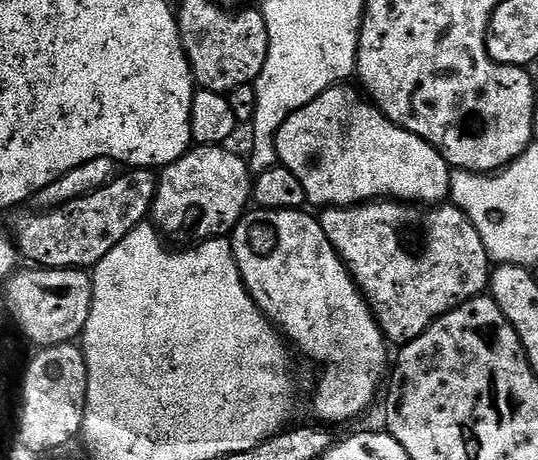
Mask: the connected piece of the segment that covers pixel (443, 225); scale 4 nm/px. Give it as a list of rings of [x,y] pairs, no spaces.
[[[386,198],[348,208],[327,208],[320,213],[319,219],[331,246],[349,267],[353,281],[368,300],[390,345],[410,344],[440,316],[482,295],[490,287],[491,261],[483,246],[483,238],[479,238],[479,230],[475,230],[467,214],[452,202],[422,210],[412,202]]]

